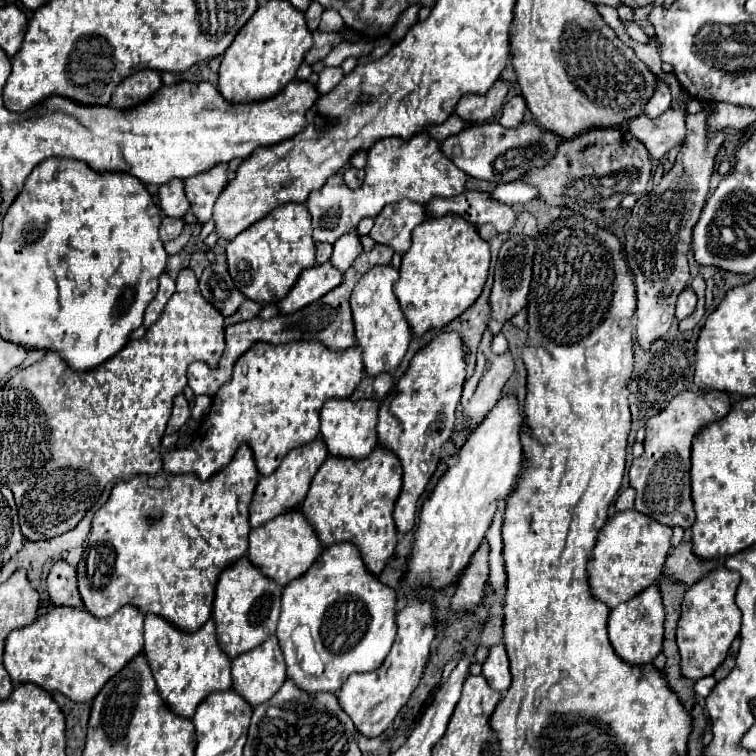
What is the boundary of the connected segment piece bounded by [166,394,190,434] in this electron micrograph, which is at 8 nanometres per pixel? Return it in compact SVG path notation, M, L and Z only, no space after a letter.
M178 394L174 398L174 410L172 410L172 416L168 420L168 426L166 426L166 434L174 434L180 430L180 426L190 418L190 408L188 408L188 402L184 398L184 394Z

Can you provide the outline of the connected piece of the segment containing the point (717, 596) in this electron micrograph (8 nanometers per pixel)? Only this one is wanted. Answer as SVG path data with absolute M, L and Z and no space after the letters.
M720 566L714 568L712 574L700 578L700 582L692 586L692 590L686 590L682 598L682 612L676 632L678 648L680 648L680 666L686 678L700 680L704 676L710 676L724 662L732 640L740 632L742 614L734 602L738 584L740 584L740 574Z

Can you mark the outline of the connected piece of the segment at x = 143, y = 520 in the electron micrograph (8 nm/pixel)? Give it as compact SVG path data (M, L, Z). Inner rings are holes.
M242 444L232 462L212 474L208 480L200 480L196 474L164 474L156 476L138 474L130 480L118 482L106 504L94 514L92 534L84 548L84 556L78 562L78 588L88 612L96 618L106 618L118 612L126 604L138 606L144 614L152 612L172 622L180 630L198 630L212 614L214 588L222 568L242 558L248 550L248 506L258 482L258 468L254 464L252 450Z

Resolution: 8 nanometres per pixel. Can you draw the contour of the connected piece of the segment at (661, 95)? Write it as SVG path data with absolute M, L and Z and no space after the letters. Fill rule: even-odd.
M660 80L660 90L654 94L654 98L648 102L646 106L646 114L664 114L666 108L672 106L672 98L670 98L670 90L666 86L664 80Z

